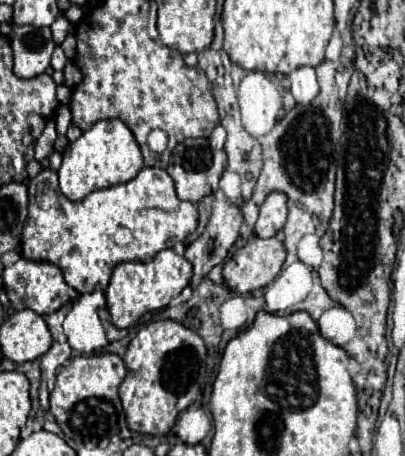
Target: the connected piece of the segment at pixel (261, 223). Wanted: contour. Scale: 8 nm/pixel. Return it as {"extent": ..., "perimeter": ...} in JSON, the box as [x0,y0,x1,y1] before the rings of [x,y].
{"extent":[256,193,288,239],"perimeter":[[[270,193],[270,197],[266,197],[266,201],[260,209],[260,217],[256,221],[256,235],[262,239],[274,237],[284,227],[286,215],[288,215],[286,195],[284,193]]]}

